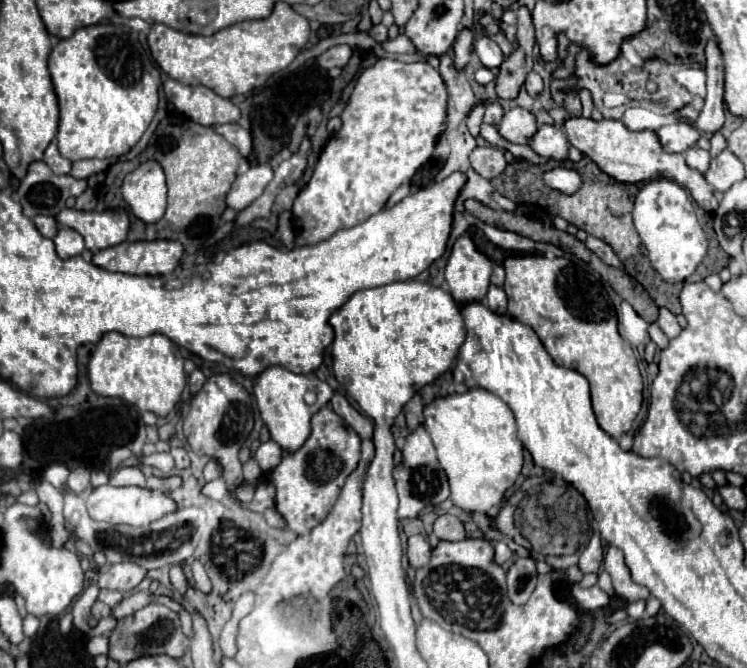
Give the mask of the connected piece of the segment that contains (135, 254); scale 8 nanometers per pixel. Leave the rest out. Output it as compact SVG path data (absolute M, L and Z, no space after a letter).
M140 240L122 242L118 246L100 250L92 262L110 272L122 272L132 276L160 276L168 274L179 265L184 248L174 240Z

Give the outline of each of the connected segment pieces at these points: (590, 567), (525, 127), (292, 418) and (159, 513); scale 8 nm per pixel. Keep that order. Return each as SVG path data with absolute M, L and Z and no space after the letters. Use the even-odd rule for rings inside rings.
M594 536L588 546L584 548L582 556L580 556L580 570L584 574L588 572L600 572L602 570L602 562L604 562L604 546L602 546L602 538L600 536Z
M512 108L504 114L500 126L500 134L514 144L532 144L534 132L538 130L536 118L530 110L526 108Z
M268 366L254 378L254 396L264 424L270 430L270 438L284 450L298 450L310 436L310 418L330 402L332 388L318 380L314 374L294 374L282 366ZM306 394L316 394L314 402L306 400Z
M112 484L94 488L90 492L90 496L86 498L86 506L94 520L108 522L108 524L128 524L128 526L136 526L136 528L148 526L150 522L178 510L176 502L164 490L148 490L148 488L140 488L140 486L112 486Z

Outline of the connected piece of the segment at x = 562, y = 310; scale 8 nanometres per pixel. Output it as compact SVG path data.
M510 256L504 262L506 282L504 292L508 296L508 314L522 324L528 324L542 340L548 354L556 364L568 366L584 374L592 390L592 406L598 424L612 438L620 438L632 429L632 422L640 412L643 403L643 381L638 370L634 350L622 340L616 328L616 310L600 280L594 274L578 268L574 262L556 258L548 260L544 256Z

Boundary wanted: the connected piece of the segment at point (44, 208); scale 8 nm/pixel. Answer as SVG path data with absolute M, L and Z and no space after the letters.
M32 162L12 198L20 202L28 218L36 214L58 216L58 212L66 208L66 200L70 196L80 196L84 190L86 180L78 180L70 174L58 176L44 162Z

